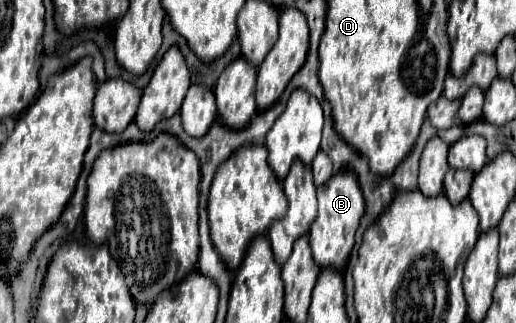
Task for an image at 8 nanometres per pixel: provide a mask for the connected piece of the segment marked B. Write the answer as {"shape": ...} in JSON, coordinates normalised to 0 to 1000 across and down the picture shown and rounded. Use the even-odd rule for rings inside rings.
{"shape":[[[653,536],[618,585],[614,616],[618,616],[618,666],[607,684],[603,715],[599,715],[607,802],[618,827],[641,827],[641,833],[665,839],[676,808],[676,789],[684,777],[684,759],[688,759],[692,703],[707,659],[703,598],[696,591],[696,567],[692,567],[688,542]]]}

